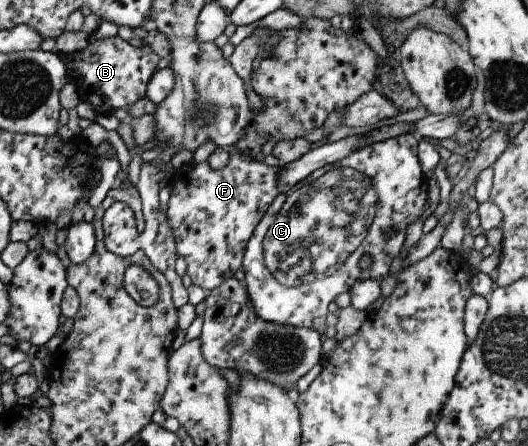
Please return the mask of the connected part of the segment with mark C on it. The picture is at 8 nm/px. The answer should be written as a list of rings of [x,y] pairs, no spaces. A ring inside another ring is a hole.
[[[403,134],[392,137],[391,139],[385,139],[385,141],[380,141],[379,143],[365,145],[365,147],[361,147],[361,149],[347,153],[347,155],[345,155],[343,159],[339,159],[339,161],[321,165],[319,169],[312,171],[305,179],[297,182],[292,188],[282,190],[279,198],[273,199],[273,201],[269,203],[265,209],[265,213],[263,213],[263,217],[261,217],[261,221],[253,228],[251,237],[247,240],[240,268],[244,273],[243,283],[246,286],[247,295],[258,317],[263,319],[263,321],[277,325],[313,329],[313,331],[317,331],[323,337],[326,328],[325,315],[327,315],[327,307],[329,307],[329,303],[331,303],[339,293],[345,293],[345,291],[349,292],[351,285],[353,285],[355,281],[371,279],[379,282],[383,277],[388,275],[389,267],[391,267],[393,259],[400,254],[403,243],[405,243],[405,229],[407,229],[407,225],[411,225],[413,221],[417,221],[417,219],[421,217],[423,205],[425,205],[425,199],[427,199],[428,178],[423,175],[417,159],[417,143],[417,138],[412,134]],[[363,255],[369,255],[369,259],[371,259],[371,265],[369,265],[365,271],[359,269],[359,259],[361,259]]]

